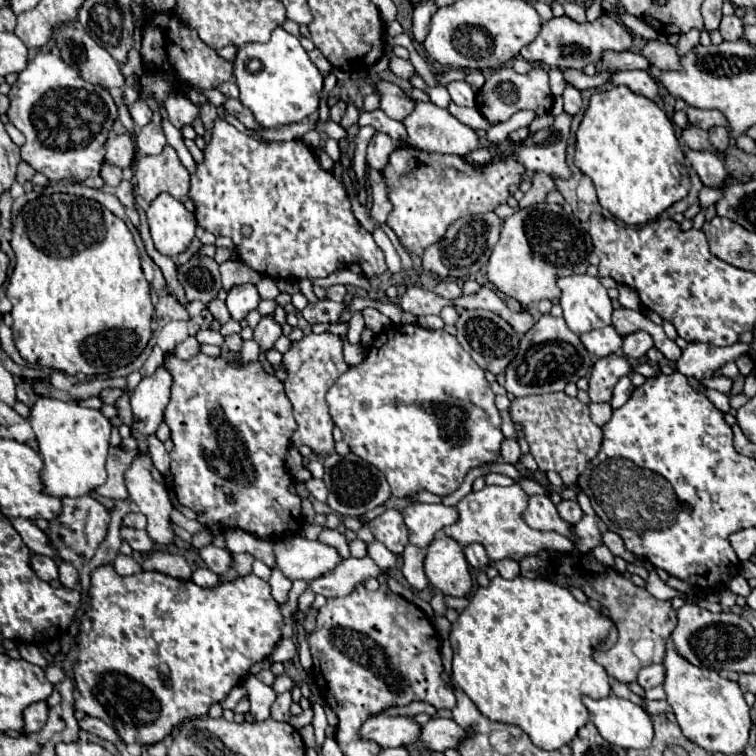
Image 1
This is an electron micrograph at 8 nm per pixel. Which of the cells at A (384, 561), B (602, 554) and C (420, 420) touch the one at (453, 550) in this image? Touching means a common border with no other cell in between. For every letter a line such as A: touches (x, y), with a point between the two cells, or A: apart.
A: apart
B: apart
C: apart

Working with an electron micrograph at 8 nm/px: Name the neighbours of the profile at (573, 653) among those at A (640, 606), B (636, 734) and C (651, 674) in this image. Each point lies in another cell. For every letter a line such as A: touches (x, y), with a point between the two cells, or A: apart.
A: touches (600, 664)
B: touches (591, 698)
C: apart

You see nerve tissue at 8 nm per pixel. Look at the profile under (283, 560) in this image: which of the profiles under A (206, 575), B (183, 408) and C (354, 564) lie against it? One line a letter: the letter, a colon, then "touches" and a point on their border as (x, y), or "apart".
A: apart
B: touches (284, 536)
C: touches (326, 572)

